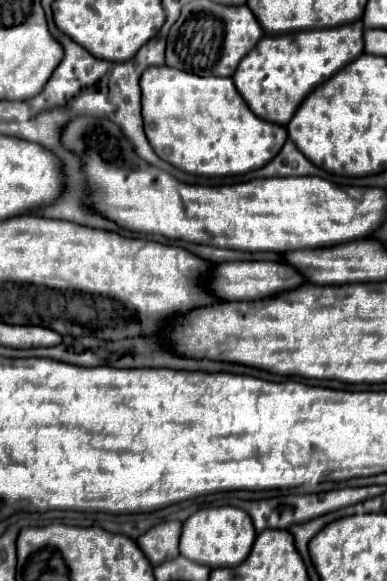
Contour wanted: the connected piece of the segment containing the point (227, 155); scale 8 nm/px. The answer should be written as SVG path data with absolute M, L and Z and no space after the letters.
M151 66L141 74L141 102L145 102L145 134L153 150L171 166L197 176L235 176L271 162L287 142L287 130L251 112L231 78L203 78L169 66Z

